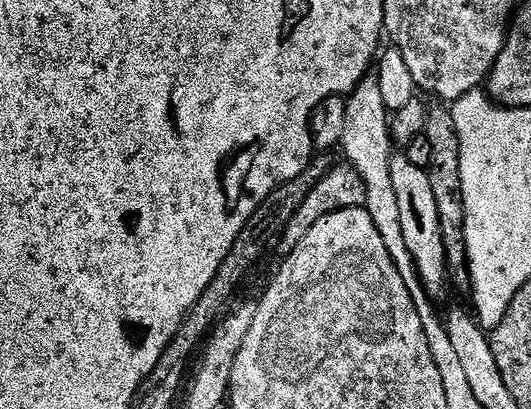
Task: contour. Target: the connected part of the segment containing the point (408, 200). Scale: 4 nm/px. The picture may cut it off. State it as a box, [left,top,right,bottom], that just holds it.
[389,153,450,296]

